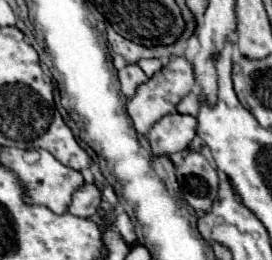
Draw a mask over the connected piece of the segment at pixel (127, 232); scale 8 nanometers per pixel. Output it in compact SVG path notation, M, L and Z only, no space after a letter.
M122 212L122 214L118 214L116 216L116 228L118 228L118 232L122 234L122 238L126 240L126 244L134 244L136 242L136 232L134 232L134 224L132 224L132 220L128 218L128 214L126 212Z

